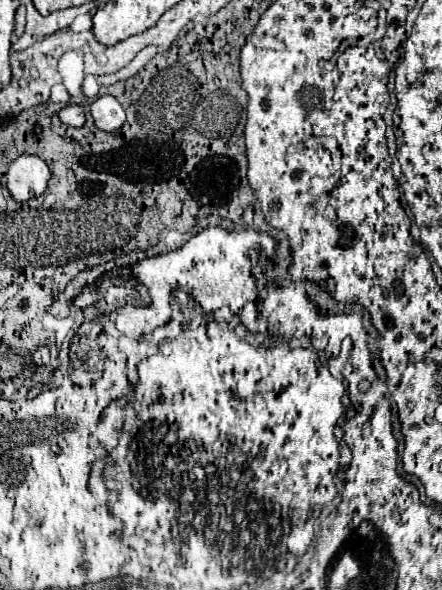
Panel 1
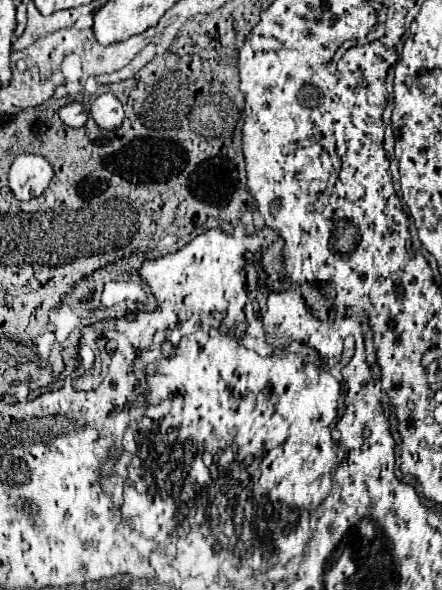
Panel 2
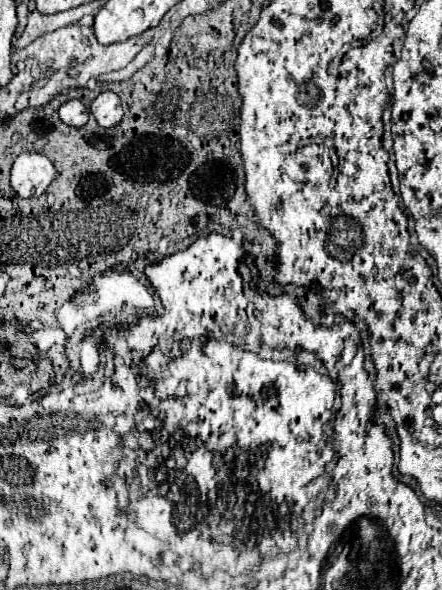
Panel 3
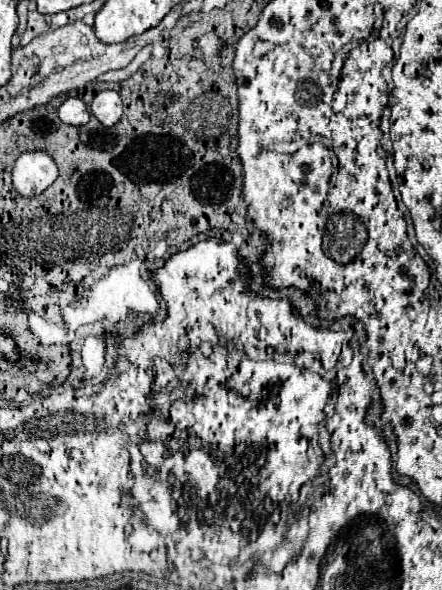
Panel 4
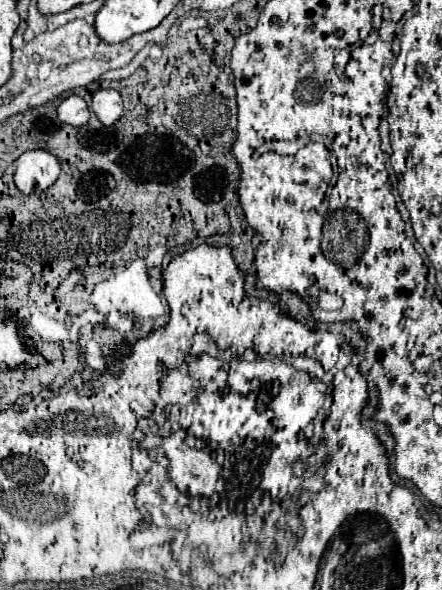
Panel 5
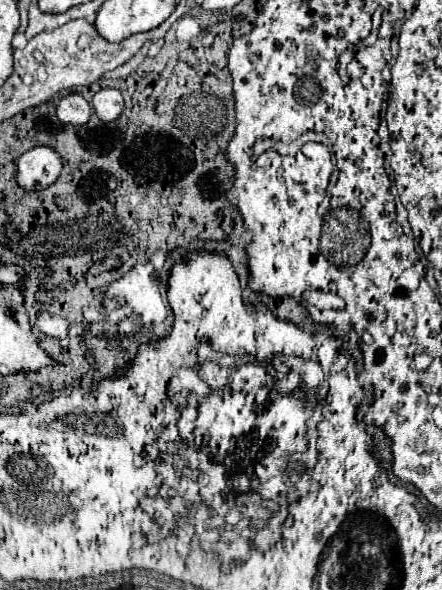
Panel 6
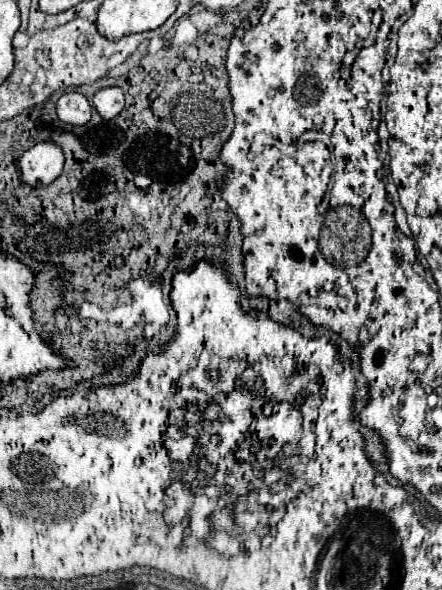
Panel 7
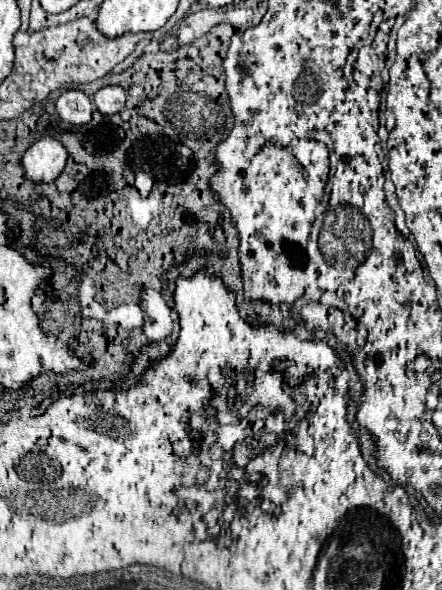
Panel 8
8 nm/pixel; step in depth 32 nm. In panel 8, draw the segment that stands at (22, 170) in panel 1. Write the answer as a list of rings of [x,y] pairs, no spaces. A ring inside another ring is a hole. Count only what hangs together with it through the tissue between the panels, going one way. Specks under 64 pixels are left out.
[[[40,138],[22,156],[24,176],[34,182],[52,182],[60,176],[66,164],[66,148],[54,138]]]

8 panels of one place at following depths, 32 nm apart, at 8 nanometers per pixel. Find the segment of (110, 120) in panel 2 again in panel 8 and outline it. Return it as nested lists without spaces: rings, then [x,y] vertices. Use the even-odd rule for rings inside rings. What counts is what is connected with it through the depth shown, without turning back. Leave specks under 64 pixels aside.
[[[106,86],[94,94],[94,106],[102,116],[118,114],[124,108],[126,94],[120,86]]]

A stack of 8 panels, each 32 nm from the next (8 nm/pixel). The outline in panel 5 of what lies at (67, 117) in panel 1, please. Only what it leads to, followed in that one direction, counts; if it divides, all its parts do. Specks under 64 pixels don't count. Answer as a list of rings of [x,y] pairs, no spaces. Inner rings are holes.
[[[68,96],[58,106],[58,118],[70,126],[84,126],[88,122],[88,116],[90,116],[90,110],[80,96]]]

